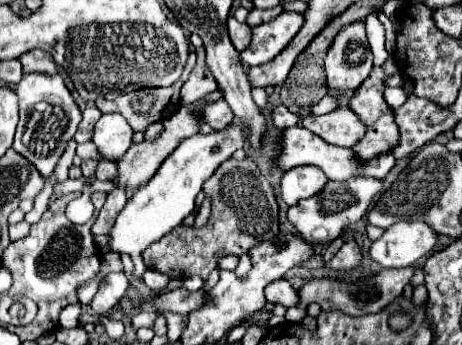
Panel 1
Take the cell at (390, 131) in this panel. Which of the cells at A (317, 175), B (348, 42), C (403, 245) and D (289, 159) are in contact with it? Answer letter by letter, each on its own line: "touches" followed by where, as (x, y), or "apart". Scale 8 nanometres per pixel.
A: apart
B: touches (365, 80)
C: apart
D: touches (370, 159)

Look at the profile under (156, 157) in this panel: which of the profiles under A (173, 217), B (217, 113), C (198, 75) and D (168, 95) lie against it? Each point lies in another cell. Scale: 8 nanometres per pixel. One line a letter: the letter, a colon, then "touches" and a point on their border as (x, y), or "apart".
A: touches (165, 159)
B: touches (206, 106)
C: touches (199, 98)
D: touches (173, 112)

